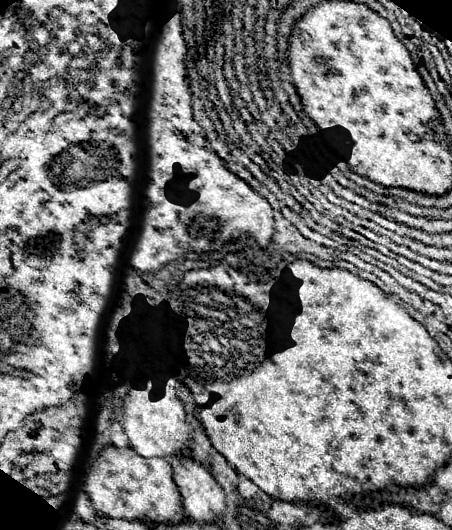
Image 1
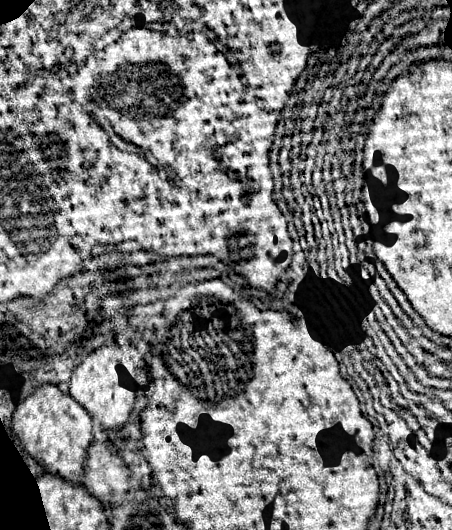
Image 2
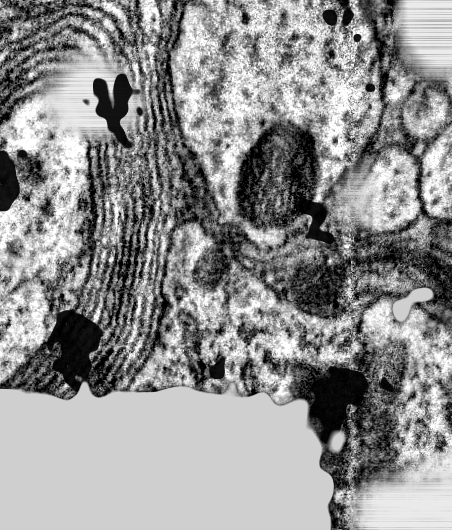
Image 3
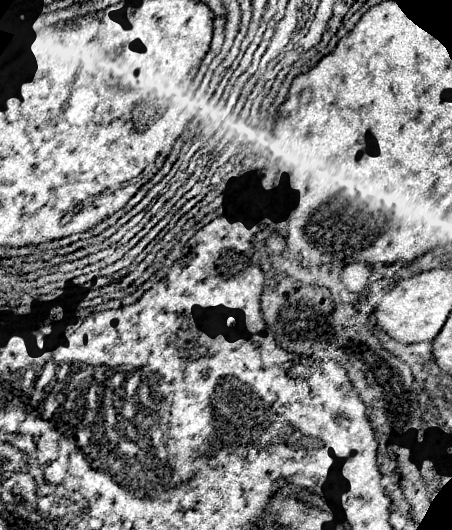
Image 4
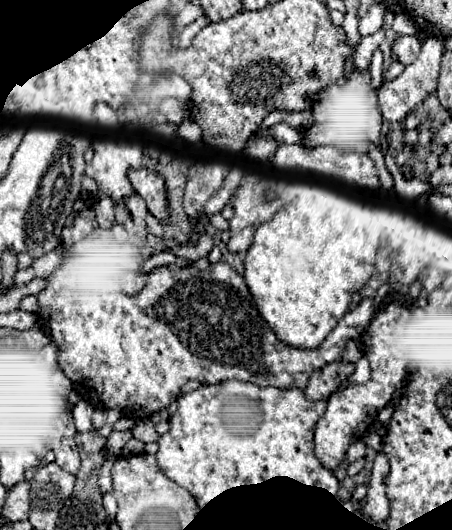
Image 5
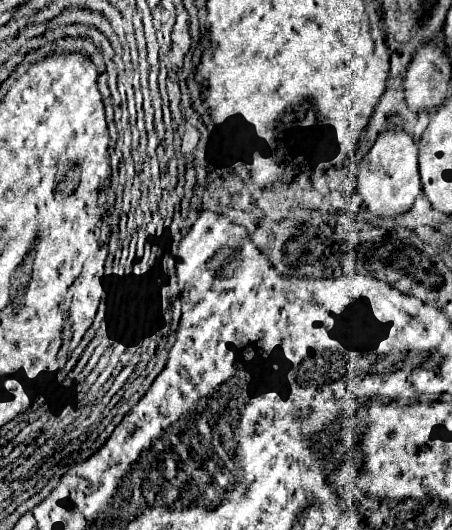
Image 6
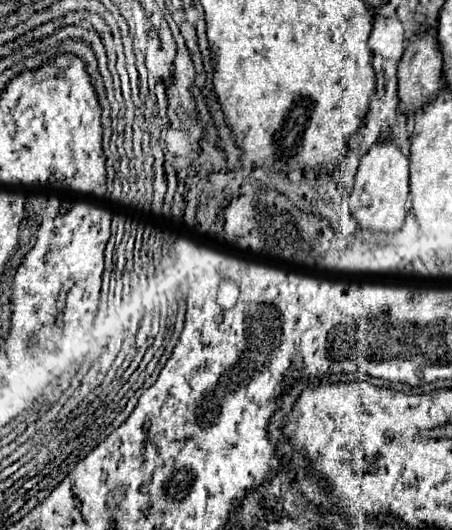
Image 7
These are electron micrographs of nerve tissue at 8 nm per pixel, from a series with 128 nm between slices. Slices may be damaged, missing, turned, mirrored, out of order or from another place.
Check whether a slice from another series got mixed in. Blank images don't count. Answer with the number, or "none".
5

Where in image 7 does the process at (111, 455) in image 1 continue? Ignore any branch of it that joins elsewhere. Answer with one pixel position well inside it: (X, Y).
(444, 179)

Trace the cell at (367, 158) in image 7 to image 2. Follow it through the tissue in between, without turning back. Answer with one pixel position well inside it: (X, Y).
(102, 383)

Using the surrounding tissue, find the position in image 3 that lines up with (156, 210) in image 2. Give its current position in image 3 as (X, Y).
(266, 345)

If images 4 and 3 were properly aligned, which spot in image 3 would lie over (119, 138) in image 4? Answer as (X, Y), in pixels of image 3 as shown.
(52, 231)

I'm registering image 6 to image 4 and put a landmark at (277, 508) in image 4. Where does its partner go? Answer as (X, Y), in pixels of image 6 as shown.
(402, 430)

